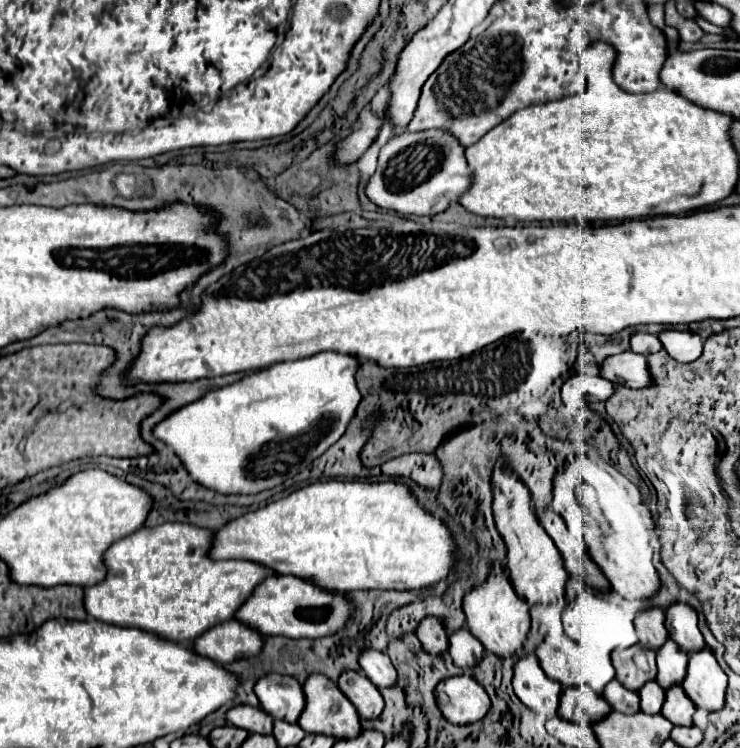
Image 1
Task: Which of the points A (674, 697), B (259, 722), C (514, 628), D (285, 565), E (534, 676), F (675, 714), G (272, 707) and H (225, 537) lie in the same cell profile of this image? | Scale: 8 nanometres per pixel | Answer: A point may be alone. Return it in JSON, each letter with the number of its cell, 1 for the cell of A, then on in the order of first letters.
{"A":1,"B":2,"C":3,"D":4,"E":5,"F":1,"G":6,"H":4}

